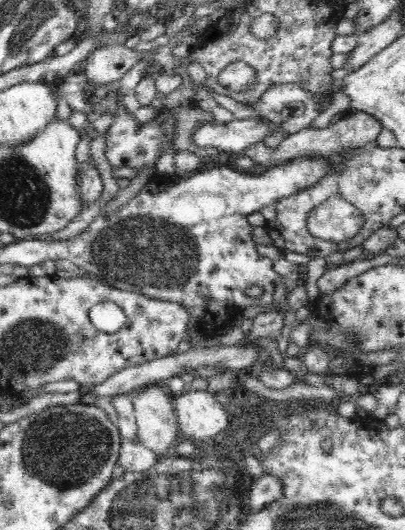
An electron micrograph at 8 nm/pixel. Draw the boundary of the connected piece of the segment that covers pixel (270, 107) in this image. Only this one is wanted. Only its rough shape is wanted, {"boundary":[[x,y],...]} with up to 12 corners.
{"boundary":[[297,83],[271,85],[250,106],[288,133],[311,127],[323,100]]}

